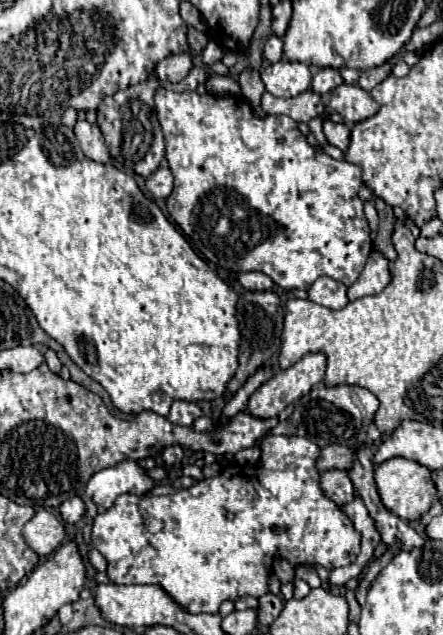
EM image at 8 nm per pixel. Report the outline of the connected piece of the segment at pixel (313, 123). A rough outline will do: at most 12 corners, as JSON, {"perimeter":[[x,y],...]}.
{"perimeter":[[321,117],[312,119],[310,131],[314,134],[320,146],[328,144],[323,133]]}

